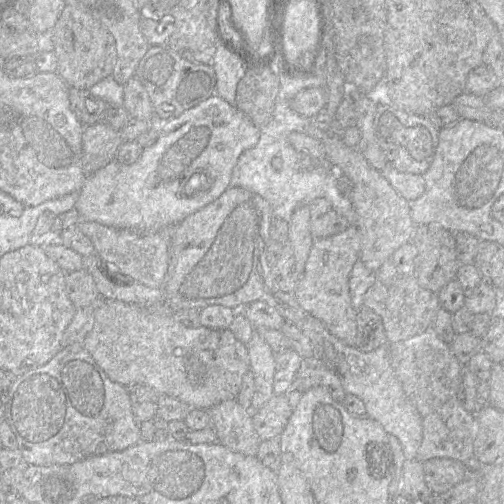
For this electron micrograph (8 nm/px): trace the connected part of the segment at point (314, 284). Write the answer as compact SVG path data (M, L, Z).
M355 225L334 236L316 239L294 292L303 310L321 321L331 334L349 346L356 346L357 337L357 310L352 304L349 277L359 260L360 234Z

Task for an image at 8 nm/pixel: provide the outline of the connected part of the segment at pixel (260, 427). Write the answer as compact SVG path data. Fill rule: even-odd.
M274 394L259 410L252 411L254 428L261 441L279 439L292 413L286 394Z

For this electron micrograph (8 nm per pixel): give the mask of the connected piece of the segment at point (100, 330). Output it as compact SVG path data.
M100 298L95 306L96 310L94 314L93 327L84 340L84 348L90 353L95 362L112 381L123 386L135 384L148 385L160 395L167 395L176 398L188 404L192 409L208 411L210 408L223 401L236 400L241 387L243 375L247 371L250 371L250 364L247 346L236 339L230 329L210 329L203 326L189 328L177 323L172 315L151 314L145 311L141 306L130 304L118 299Z

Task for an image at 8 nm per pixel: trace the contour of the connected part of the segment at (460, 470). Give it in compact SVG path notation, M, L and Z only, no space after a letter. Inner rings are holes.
M433 458L424 462L424 475L433 494L439 495L465 480L465 467L455 459Z

